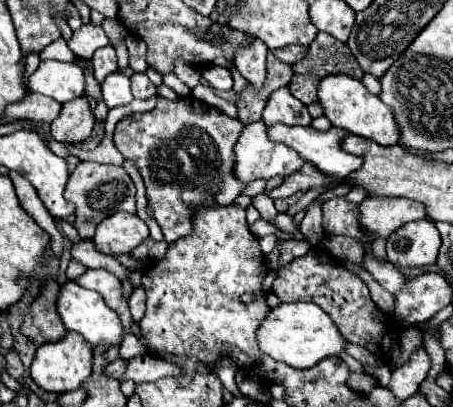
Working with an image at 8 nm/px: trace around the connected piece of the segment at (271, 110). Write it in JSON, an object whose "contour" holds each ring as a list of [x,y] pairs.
{"contour":[[[280,87],[270,95],[266,109],[262,113],[262,121],[266,121],[266,125],[284,123],[284,125],[308,127],[312,117],[304,103],[300,103],[296,97],[292,97],[286,87]]]}

